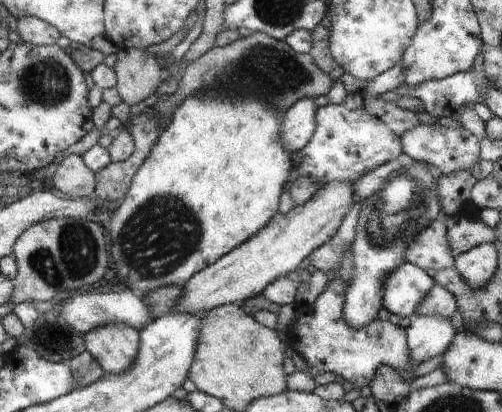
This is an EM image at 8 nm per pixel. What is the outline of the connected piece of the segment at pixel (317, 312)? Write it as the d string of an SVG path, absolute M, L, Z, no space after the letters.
M331 276L328 286L314 304L296 308L294 322L283 332L286 342L306 361L310 375L324 372L336 374L343 380L342 385L346 389L370 384L375 378L375 372L382 366L390 366L405 375L415 367L407 343L407 331L389 320L378 318L368 324L368 328L352 328L342 309L346 288L347 284L342 278Z

